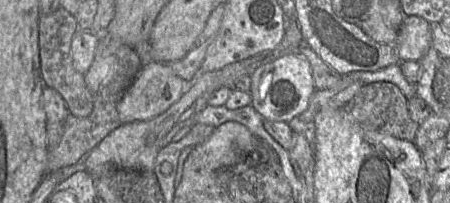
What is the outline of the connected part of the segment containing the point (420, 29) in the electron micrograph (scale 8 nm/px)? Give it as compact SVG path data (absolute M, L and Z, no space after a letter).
M407 16L394 44L400 62L419 61L427 54L432 40L431 23L420 16Z

